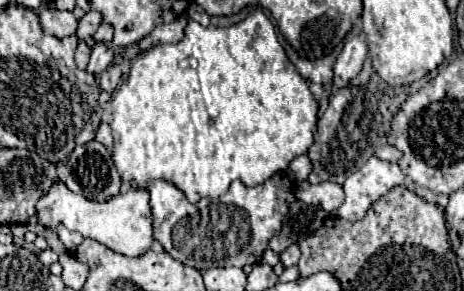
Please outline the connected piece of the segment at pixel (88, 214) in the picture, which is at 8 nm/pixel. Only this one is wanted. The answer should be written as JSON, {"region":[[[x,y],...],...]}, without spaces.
{"region":[[[57,180],[39,198],[35,208],[37,208],[37,218],[45,228],[55,228],[57,224],[63,224],[67,230],[81,232],[85,238],[97,240],[99,244],[103,244],[123,256],[145,254],[153,242],[149,194],[135,184],[129,186],[127,192],[119,192],[117,196],[111,196],[105,202],[97,202],[97,200],[89,200],[83,194],[71,192],[65,182]]]}

